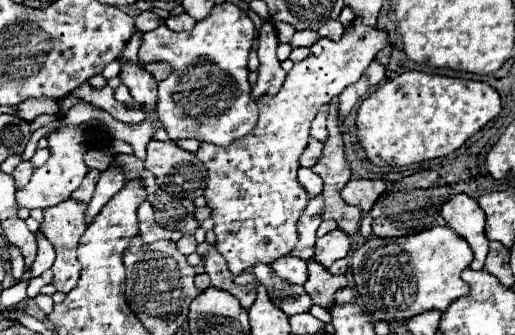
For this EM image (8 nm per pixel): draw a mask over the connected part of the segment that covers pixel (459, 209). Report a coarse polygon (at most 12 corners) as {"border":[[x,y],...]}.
{"border":[[453,195],[441,207],[447,225],[473,249],[483,269],[489,239],[477,201]]}

